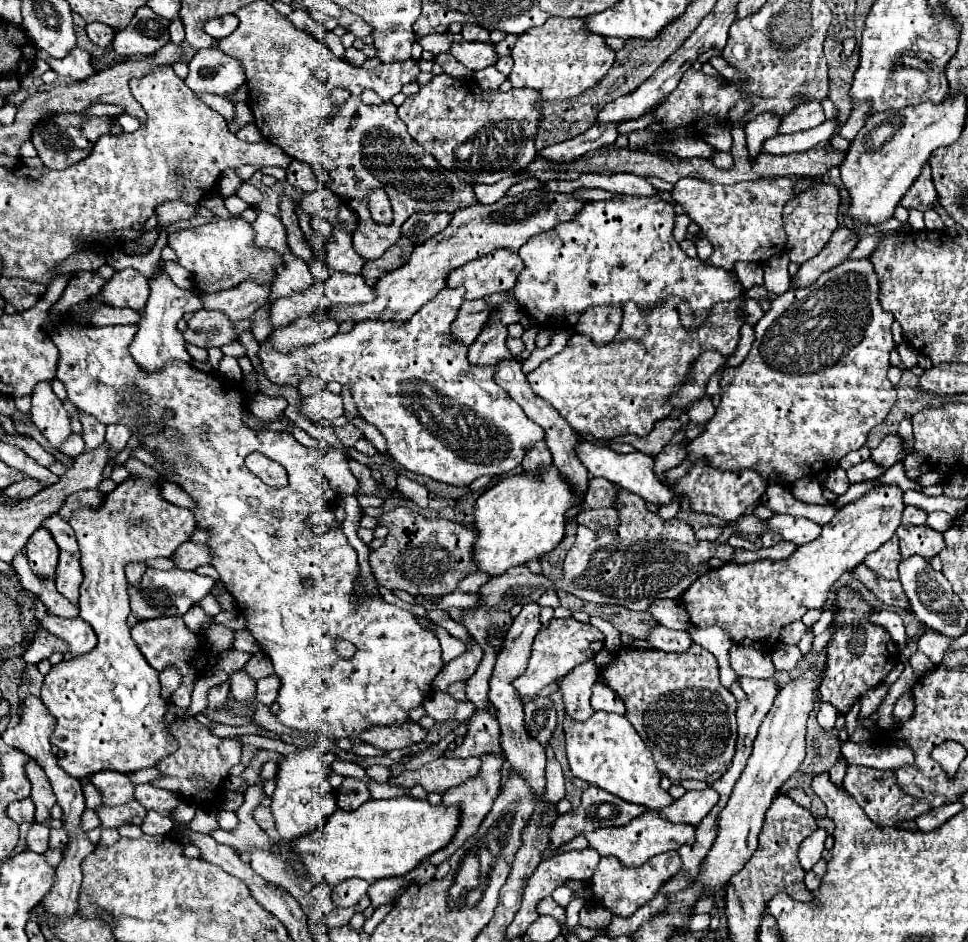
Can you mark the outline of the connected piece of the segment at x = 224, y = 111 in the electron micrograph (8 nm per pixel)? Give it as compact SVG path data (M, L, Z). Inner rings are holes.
M196 93L196 95L198 95L208 107L216 109L222 117L226 117L228 121L234 119L234 105L232 105L228 99L220 97L220 95L210 95L210 93Z

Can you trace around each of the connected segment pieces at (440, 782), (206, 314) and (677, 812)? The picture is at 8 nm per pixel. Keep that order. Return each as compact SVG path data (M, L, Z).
M440 757L418 769L418 777L420 777L418 783L428 793L444 795L454 785L458 787L470 779L476 779L480 773L480 767L482 767L482 761L478 761L478 757L468 757L468 759Z
M200 309L192 315L182 335L186 343L204 349L222 347L236 339L236 331L232 329L230 319L218 311L206 311L206 309Z
M708 787L704 791L686 791L672 805L658 809L658 813L672 823L698 825L716 803L718 803L718 793L712 787Z

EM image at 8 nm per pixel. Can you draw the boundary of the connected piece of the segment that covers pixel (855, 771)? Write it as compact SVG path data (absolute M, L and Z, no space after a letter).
M848 765L846 775L844 775L844 787L858 801L858 805L864 809L864 813L880 827L896 827L902 821L914 821L918 815L930 811L930 805L926 805L926 801L918 801L918 799L902 793L892 771L870 769L864 765Z

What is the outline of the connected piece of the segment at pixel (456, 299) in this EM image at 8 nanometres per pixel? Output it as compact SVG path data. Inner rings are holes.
M442 289L408 321L362 321L348 333L336 333L318 345L306 345L290 353L274 353L274 349L260 345L258 357L266 377L278 385L298 385L306 375L318 375L326 383L338 381L350 385L360 417L384 435L388 453L398 465L448 485L466 487L480 475L504 475L516 469L526 451L544 441L546 433L494 383L494 367L472 367L466 359L468 347L450 335L450 323L462 301L462 289Z

